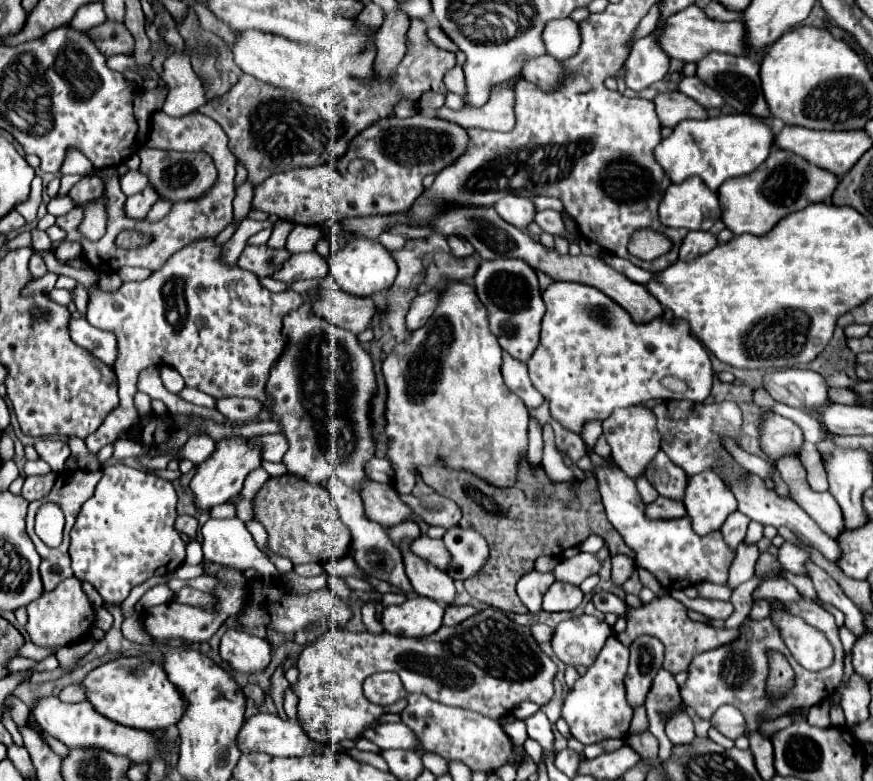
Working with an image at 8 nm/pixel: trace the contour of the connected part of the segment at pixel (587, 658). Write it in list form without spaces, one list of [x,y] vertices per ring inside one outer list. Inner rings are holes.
[[[581,614],[555,626],[551,648],[555,656],[567,666],[589,668],[609,636],[611,628],[607,622],[589,614]]]

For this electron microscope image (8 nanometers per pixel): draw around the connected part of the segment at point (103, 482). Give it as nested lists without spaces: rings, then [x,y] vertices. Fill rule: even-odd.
[[[125,464],[105,466],[103,478],[99,480],[95,494],[81,506],[77,522],[71,530],[69,556],[75,576],[83,582],[93,584],[107,604],[121,604],[129,596],[131,588],[155,576],[157,568],[173,572],[185,562],[187,544],[175,530],[175,520],[177,520],[177,492],[171,482]],[[101,520],[109,520],[109,532],[105,532]]]

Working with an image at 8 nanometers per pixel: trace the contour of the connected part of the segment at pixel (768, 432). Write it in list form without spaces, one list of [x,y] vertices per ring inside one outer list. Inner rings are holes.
[[[765,412],[759,424],[759,442],[763,454],[777,462],[783,456],[799,456],[803,448],[803,432],[793,422],[775,412]]]

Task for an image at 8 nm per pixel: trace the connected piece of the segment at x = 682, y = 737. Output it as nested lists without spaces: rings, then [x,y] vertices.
[[[685,706],[669,718],[669,722],[665,726],[665,732],[667,732],[667,736],[669,736],[669,740],[673,744],[687,744],[687,742],[691,742],[695,738],[693,720],[687,714],[687,708]]]

